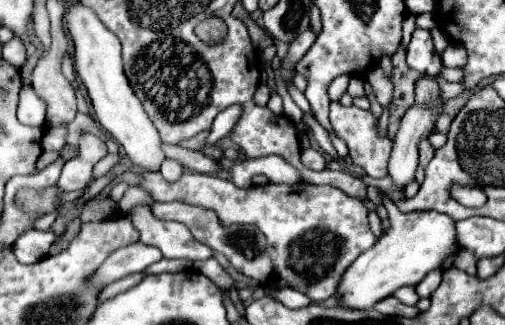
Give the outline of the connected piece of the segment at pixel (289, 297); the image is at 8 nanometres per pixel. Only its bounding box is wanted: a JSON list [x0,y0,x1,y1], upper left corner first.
[270,286,312,308]

